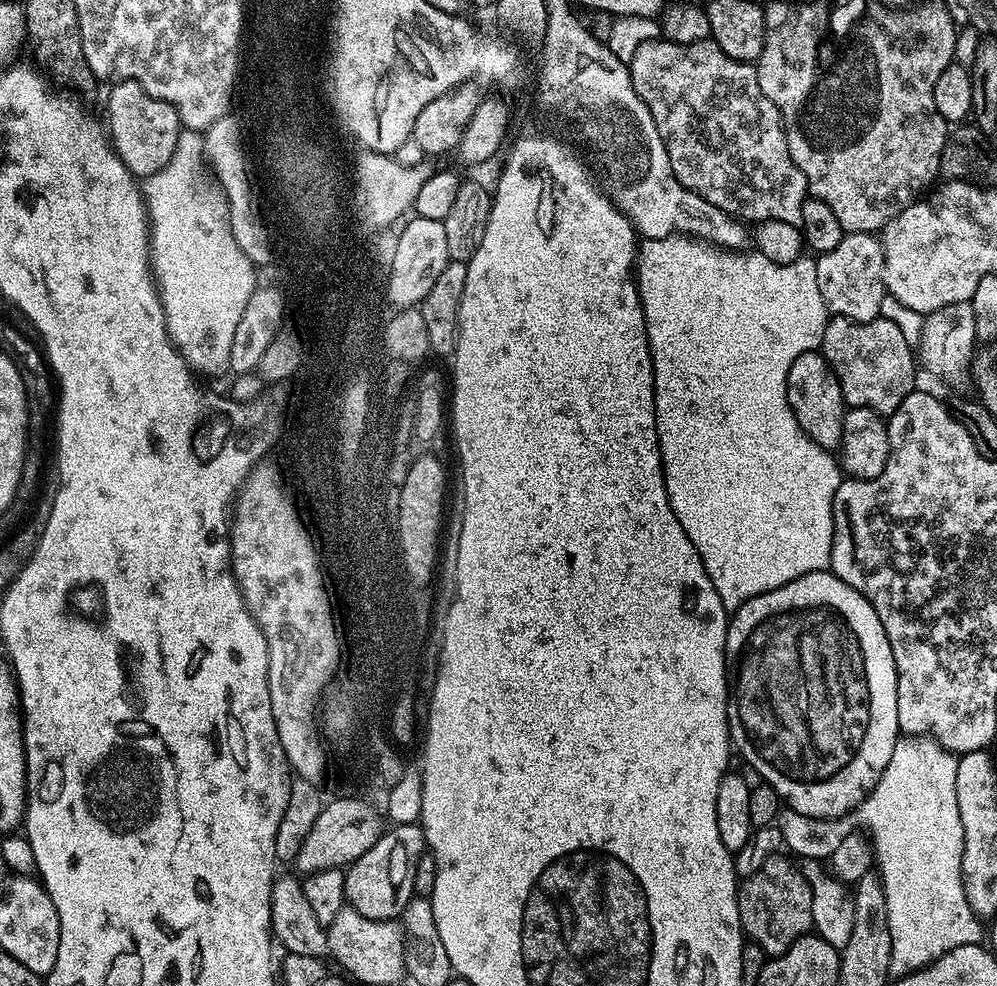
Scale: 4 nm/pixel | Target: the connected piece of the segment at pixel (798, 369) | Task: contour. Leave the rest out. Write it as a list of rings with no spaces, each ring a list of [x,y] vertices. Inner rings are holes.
[[[819,351],[798,354],[798,358],[794,358],[794,366],[790,366],[790,374],[786,378],[786,394],[794,410],[794,418],[798,418],[808,437],[823,448],[839,449],[846,411],[844,395],[842,386],[838,386],[838,378]]]

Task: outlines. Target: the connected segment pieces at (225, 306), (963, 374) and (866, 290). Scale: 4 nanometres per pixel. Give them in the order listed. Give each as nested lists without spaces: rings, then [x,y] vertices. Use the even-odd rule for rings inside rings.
[[[184,130],[180,133],[174,158],[142,184],[144,207],[148,209],[152,275],[160,292],[168,333],[189,368],[201,377],[229,371],[230,348],[234,346],[238,321],[242,318],[242,310],[246,310],[246,302],[250,302],[250,294],[258,286],[257,265],[238,246],[232,227],[228,225],[228,201],[223,192],[210,182],[200,188],[200,167],[205,164],[203,135]]]
[[[967,300],[942,306],[923,317],[924,325],[918,343],[918,360],[932,376],[945,380],[952,388],[969,387],[972,380],[972,361],[978,348],[974,310]]]
[[[850,232],[834,246],[834,250],[819,253],[816,260],[818,290],[822,290],[822,302],[832,316],[845,316],[848,320],[870,322],[880,316],[882,300],[886,295],[884,286],[884,246],[879,235],[870,232]]]

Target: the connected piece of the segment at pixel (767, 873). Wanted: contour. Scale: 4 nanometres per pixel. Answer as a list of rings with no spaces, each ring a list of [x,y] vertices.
[[[782,855],[768,856],[756,873],[743,877],[736,894],[740,927],[749,941],[762,946],[768,958],[781,956],[795,940],[813,931],[811,886],[799,867]]]

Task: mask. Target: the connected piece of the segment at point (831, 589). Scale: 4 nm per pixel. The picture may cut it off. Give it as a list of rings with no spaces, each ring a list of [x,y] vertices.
[[[830,570],[794,578],[794,582],[778,586],[778,590],[750,598],[731,613],[724,657],[728,660],[728,734],[735,751],[737,748],[744,755],[743,763],[758,770],[761,781],[769,784],[779,794],[781,801],[787,807],[798,810],[798,814],[819,820],[834,820],[847,817],[859,808],[878,778],[882,778],[882,770],[886,770],[890,754],[894,754],[894,746],[902,735],[898,726],[898,682],[894,654],[890,650],[886,630],[882,630],[882,622],[868,599]]]

